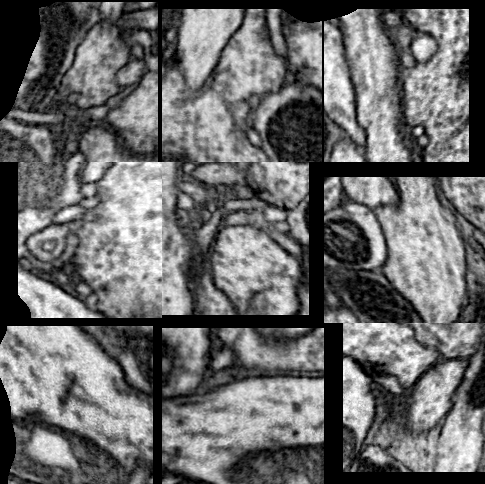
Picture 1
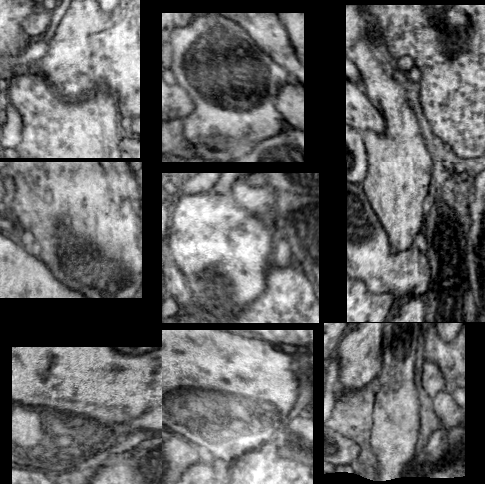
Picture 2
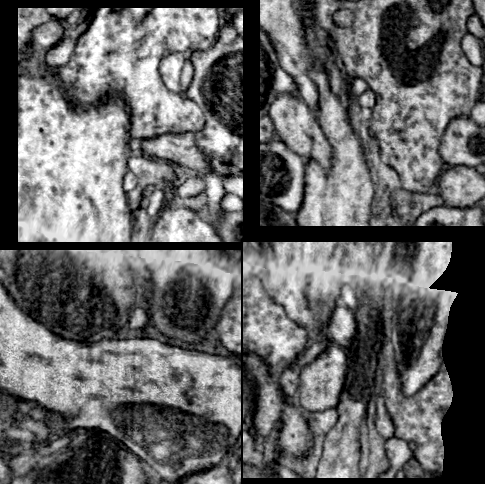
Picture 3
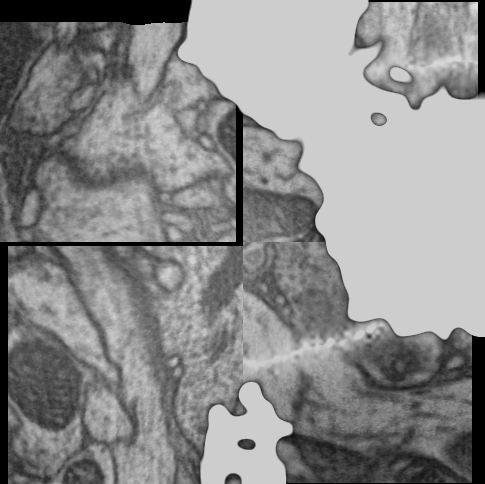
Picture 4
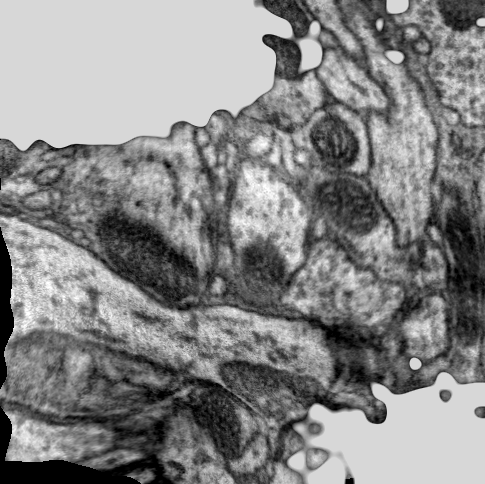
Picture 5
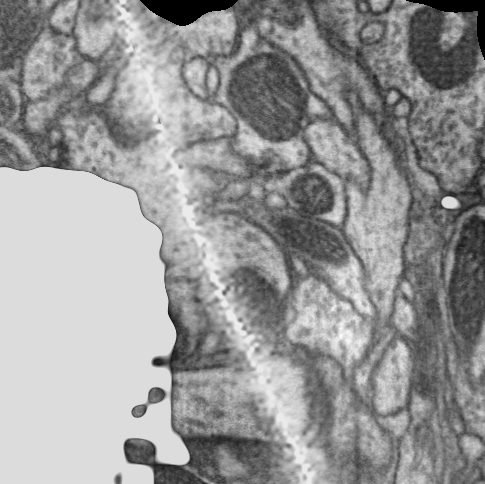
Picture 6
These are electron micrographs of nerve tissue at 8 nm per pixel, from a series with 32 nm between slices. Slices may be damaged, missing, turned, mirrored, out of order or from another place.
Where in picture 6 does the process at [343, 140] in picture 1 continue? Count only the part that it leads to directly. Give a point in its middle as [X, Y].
[330, 144]

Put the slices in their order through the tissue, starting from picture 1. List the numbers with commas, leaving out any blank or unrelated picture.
1, 4, 2, 5, 3, 6

